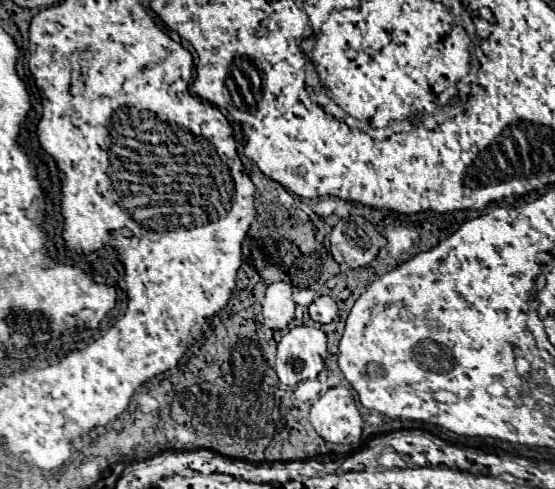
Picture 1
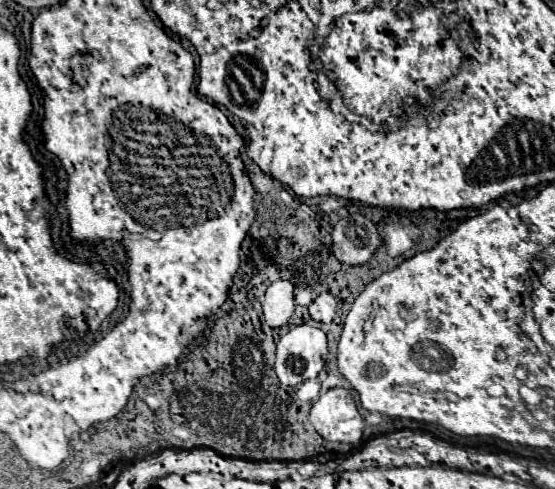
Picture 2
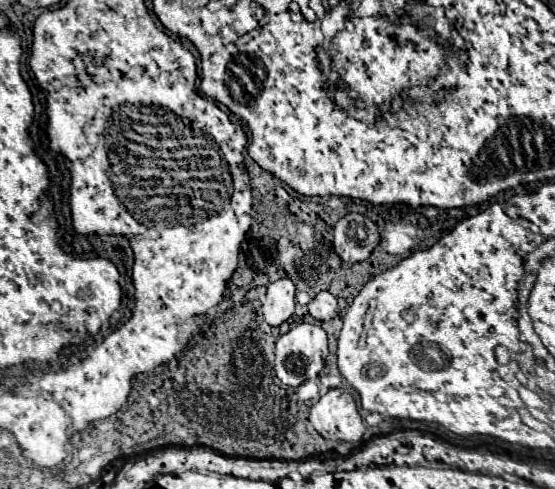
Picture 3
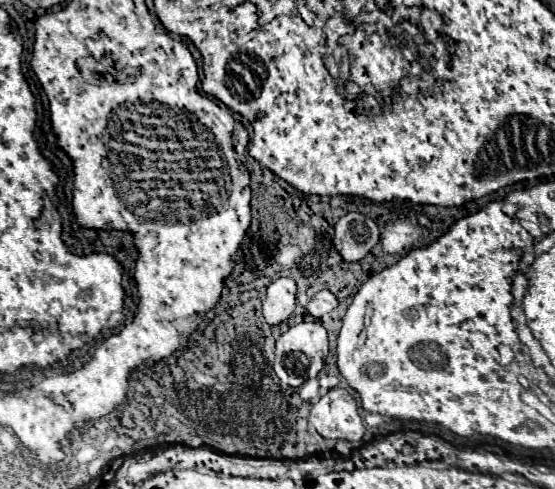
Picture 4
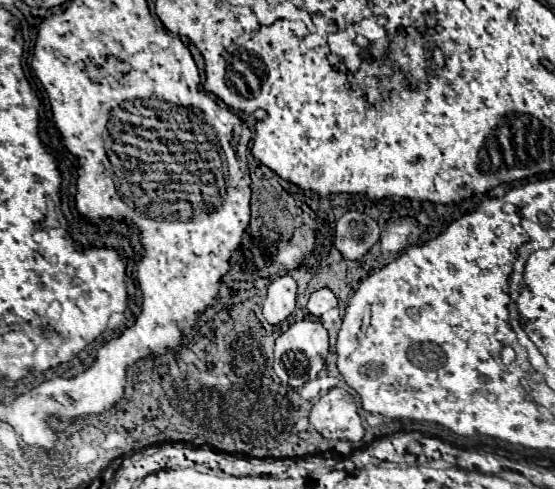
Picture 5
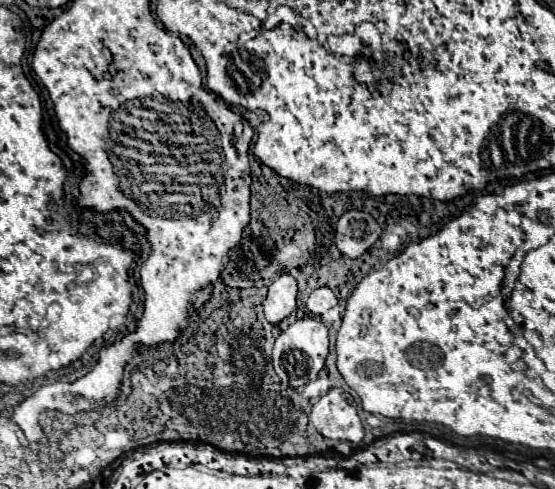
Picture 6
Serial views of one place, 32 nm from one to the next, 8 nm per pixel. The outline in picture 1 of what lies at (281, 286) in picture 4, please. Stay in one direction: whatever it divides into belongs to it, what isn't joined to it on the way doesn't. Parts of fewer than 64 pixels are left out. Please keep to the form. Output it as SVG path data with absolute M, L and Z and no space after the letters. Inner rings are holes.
M274 282L266 290L266 298L262 304L264 322L272 330L282 330L294 318L294 300L292 286L288 282Z

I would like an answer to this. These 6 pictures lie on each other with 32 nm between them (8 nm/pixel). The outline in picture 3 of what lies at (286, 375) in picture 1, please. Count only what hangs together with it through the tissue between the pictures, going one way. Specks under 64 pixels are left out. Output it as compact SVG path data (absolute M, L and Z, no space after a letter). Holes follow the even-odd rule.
M296 324L286 334L276 340L276 362L274 372L282 384L300 386L308 378L316 378L318 372L324 368L324 360L328 356L328 340L326 332L320 324Z

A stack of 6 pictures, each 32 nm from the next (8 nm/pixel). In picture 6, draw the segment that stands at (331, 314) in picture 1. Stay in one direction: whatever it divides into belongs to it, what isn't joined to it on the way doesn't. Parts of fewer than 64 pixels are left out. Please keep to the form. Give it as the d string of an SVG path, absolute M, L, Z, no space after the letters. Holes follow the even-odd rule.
M326 286L316 288L316 290L308 296L308 300L306 300L306 308L308 308L312 314L316 314L316 316L322 316L322 314L328 312L330 308L334 308L336 304L338 304L338 300L336 300L334 292L332 292L330 288L326 288Z

